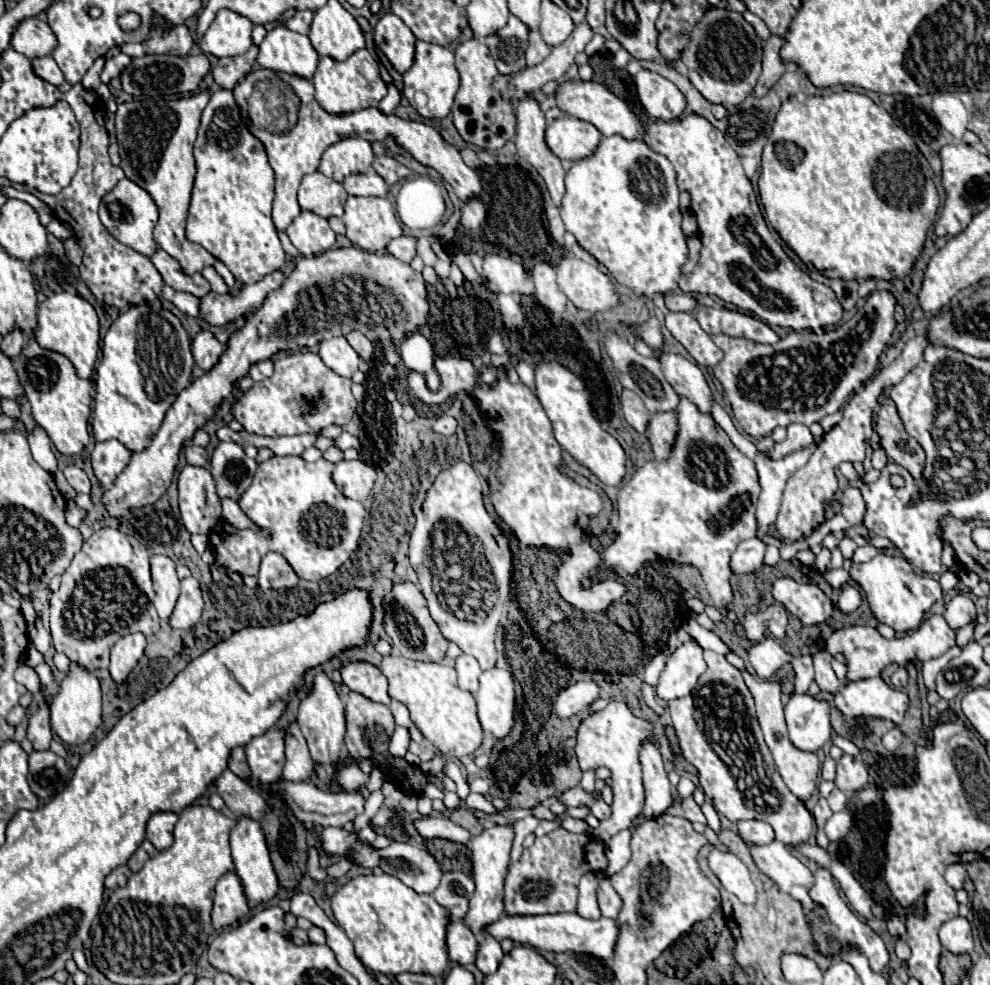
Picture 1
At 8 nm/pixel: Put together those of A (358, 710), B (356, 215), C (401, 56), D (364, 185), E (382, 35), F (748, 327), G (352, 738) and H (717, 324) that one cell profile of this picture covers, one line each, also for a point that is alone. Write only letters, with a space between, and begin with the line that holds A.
A G
B
C E
D
F H

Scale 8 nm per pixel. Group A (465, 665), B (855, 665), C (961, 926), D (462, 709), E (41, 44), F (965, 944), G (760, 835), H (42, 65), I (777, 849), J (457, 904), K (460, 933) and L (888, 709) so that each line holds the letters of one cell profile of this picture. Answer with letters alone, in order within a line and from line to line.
A
B
C F
D
E
G
H
I
J
K
L

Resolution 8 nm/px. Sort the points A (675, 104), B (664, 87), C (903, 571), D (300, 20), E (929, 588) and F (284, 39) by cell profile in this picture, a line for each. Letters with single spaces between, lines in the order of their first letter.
A B
C E
D
F

